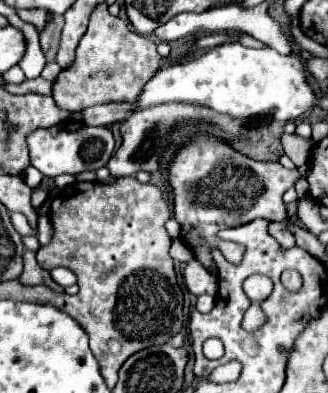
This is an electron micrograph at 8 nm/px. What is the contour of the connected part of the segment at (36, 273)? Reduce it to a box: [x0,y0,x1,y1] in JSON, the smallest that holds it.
[18,250,62,292]

